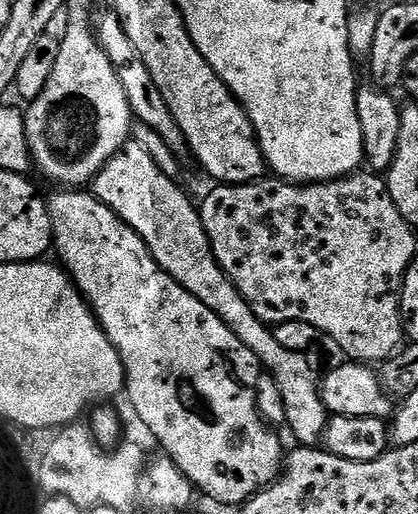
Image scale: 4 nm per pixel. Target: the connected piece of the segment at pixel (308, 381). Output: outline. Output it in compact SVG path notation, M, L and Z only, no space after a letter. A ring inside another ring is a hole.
M127 144L93 178L91 193L115 211L127 225L135 228L135 232L139 232L161 269L167 271L180 286L187 288L191 296L207 304L207 308L211 308L215 316L219 316L223 324L227 324L227 328L231 328L231 332L235 332L235 336L239 336L239 340L255 352L262 367L273 377L275 384L279 384L287 430L301 441L298 443L302 447L316 447L325 432L327 411L321 399L319 374L313 371L314 363L310 355L283 348L283 344L275 340L272 329L259 320L255 312L251 312L239 288L235 288L215 260L198 207L177 185L174 179L161 171L155 160L151 160L142 146Z

